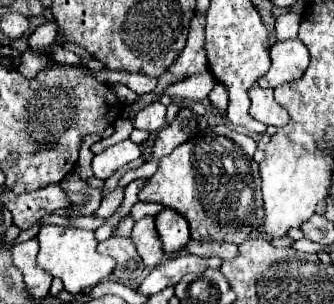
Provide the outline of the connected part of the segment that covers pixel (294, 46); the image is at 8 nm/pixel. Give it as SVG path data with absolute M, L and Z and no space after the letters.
M286 39L286 41L276 41L270 49L272 57L272 67L258 79L260 87L278 87L282 83L298 79L308 63L308 49L300 39Z

